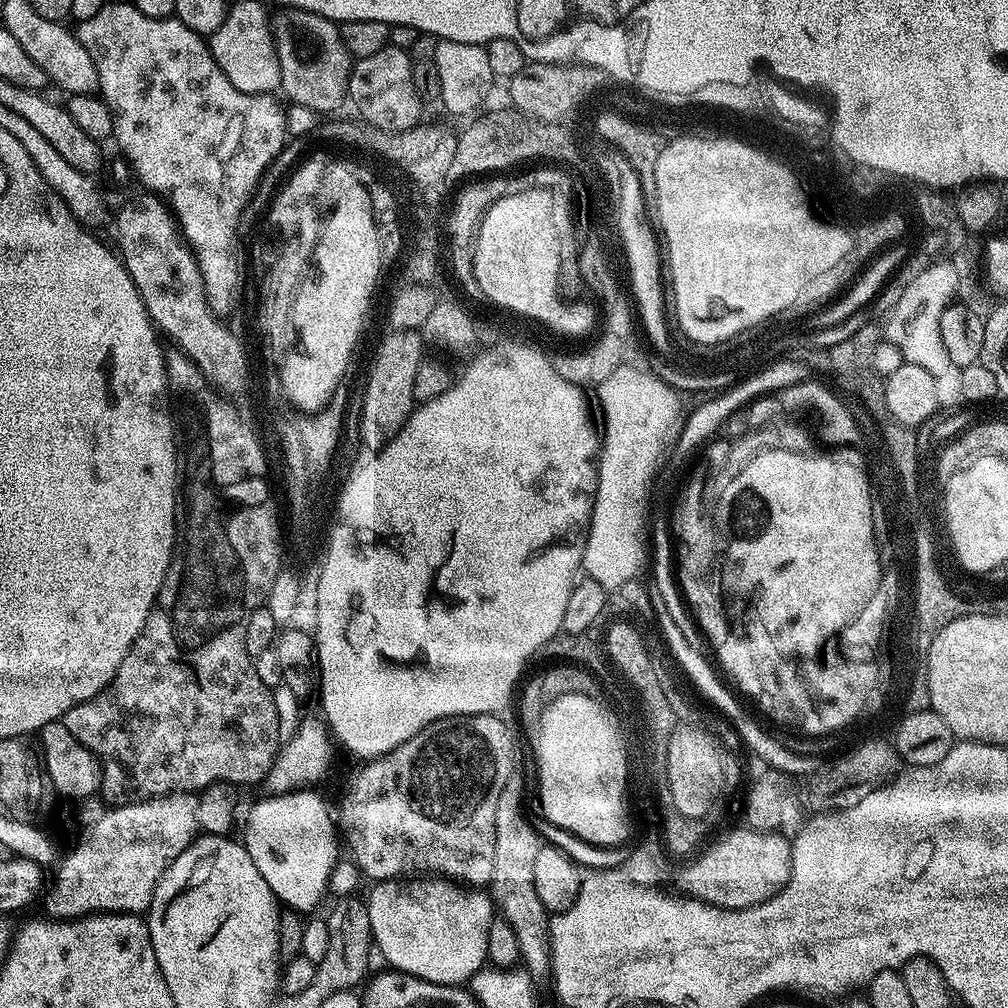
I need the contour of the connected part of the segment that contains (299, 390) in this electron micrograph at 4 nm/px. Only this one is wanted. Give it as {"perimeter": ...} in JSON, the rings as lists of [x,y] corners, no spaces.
{"perimeter":[[[348,192],[348,196],[344,196],[343,202],[340,203],[340,208],[336,208],[336,216],[332,216],[332,270],[319,273],[316,282],[311,285],[305,285],[303,292],[300,292],[300,300],[296,300],[296,324],[300,328],[300,354],[292,356],[292,360],[288,360],[288,368],[278,379],[281,386],[284,388],[284,394],[289,403],[299,410],[319,410],[324,407],[335,387],[345,379],[344,371],[348,368],[348,363],[352,360],[352,351],[356,348],[356,343],[360,340],[360,331],[364,328],[364,318],[369,315],[368,307],[370,306],[370,294],[378,289],[378,283],[373,279],[376,275],[376,270],[382,266],[380,258],[380,229],[376,227],[376,217],[372,214],[372,192]]]}

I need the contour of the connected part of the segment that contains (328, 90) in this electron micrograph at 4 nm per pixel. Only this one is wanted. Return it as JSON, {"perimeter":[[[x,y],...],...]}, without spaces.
{"perimeter":[[[287,6],[281,7],[280,13],[273,15],[271,17],[270,23],[272,25],[272,38],[274,40],[274,46],[276,47],[276,53],[278,54],[278,62],[280,63],[280,88],[282,92],[285,92],[289,96],[289,101],[292,104],[297,104],[298,106],[306,106],[314,114],[321,114],[320,112],[328,112],[324,114],[332,114],[335,108],[340,108],[343,104],[346,104],[348,100],[348,79],[352,73],[352,65],[354,63],[353,57],[349,56],[346,46],[342,42],[340,37],[340,29],[338,27],[337,21],[328,20],[325,16],[319,16],[313,12],[307,12],[301,8],[290,8]]]}

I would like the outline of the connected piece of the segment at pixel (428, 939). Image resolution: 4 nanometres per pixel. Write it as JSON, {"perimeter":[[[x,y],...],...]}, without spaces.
{"perimeter":[[[424,874],[419,878],[378,880],[366,895],[370,930],[375,947],[389,960],[397,972],[416,976],[431,984],[463,985],[485,967],[488,960],[486,934],[494,915],[494,901],[487,891],[476,886],[465,886],[452,878]]]}

